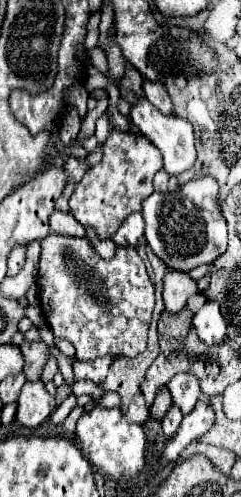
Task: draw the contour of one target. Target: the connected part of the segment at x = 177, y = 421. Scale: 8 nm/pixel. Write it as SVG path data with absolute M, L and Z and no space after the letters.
M175 405L169 409L169 413L167 413L167 417L161 421L163 423L163 431L165 431L165 435L171 439L175 433L177 433L177 429L179 429L179 425L181 425L181 419L183 419L183 413L179 413L179 409L175 409Z

